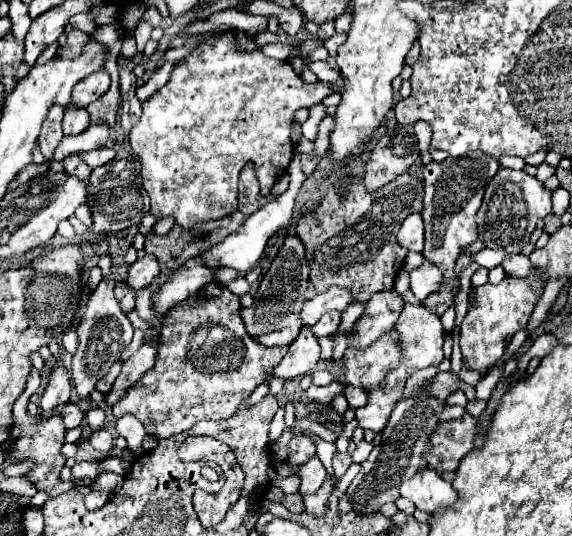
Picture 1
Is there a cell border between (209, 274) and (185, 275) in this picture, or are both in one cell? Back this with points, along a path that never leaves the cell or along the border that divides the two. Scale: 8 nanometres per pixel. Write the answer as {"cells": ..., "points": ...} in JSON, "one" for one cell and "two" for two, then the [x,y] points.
{"cells":"one","points":[[197,272]]}

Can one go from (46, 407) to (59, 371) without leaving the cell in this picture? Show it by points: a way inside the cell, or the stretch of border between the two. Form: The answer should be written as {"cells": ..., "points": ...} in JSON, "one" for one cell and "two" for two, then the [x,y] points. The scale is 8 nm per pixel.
{"cells":"one","points":[[58,389]]}

